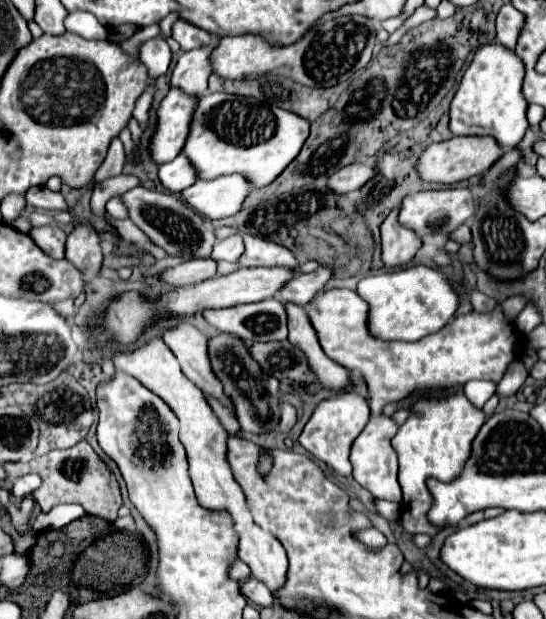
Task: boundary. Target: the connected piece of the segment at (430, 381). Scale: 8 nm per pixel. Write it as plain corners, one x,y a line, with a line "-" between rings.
324,289
314,295
314,299
308,303
308,319
318,335
318,341
324,349
324,353
336,361
338,365
354,371
358,369
362,377
368,383
370,389
370,409
372,415
380,415
382,407
386,403
396,403
402,397
418,391
418,389
428,389
428,387
450,387
450,385
464,385
470,379
490,379
490,381
500,381
508,363
514,361
520,355
520,343
522,335
516,331
512,323
508,323
502,317
500,307
492,313
468,313
460,315
454,321
450,321
446,327
442,327
438,333
432,333
416,343
404,343
404,341
380,341
370,337
366,329
366,311
368,305
358,297
356,291
350,289

